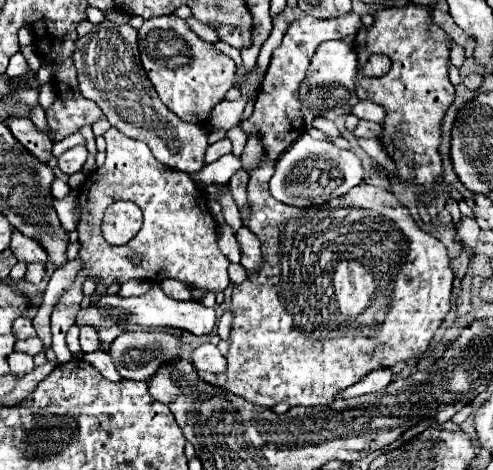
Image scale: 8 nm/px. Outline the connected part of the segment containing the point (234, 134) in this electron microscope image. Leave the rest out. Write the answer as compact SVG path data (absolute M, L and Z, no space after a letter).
M234 126L234 128L230 128L230 130L228 130L228 134L226 134L226 136L234 142L234 150L232 150L232 154L234 154L236 158L240 158L242 150L244 150L244 144L246 144L246 134L244 134L238 126Z

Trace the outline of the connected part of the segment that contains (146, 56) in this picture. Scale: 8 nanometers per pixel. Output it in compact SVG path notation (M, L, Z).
M170 14L144 20L138 30L138 48L142 66L158 92L160 100L182 120L206 124L212 108L220 104L232 86L236 64L232 58L218 54L210 42L198 38L182 18Z

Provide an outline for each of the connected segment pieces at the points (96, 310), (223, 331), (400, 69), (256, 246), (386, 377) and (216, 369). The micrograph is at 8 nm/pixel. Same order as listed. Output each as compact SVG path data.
M154 286L148 294L144 296L130 296L124 298L120 294L104 294L102 300L90 304L88 308L82 308L76 316L78 326L94 326L94 328L110 328L114 324L118 326L172 326L172 328L182 328L192 334L208 334L214 330L216 324L216 312L214 308L204 308L200 302L190 300L190 302L178 302L168 298L160 286Z
M226 310L226 312L222 314L222 318L220 318L220 322L218 322L216 332L218 332L218 336L220 336L222 340L228 338L228 334L230 334L230 330L232 330L232 318L234 318L232 310Z
M410 4L408 8L388 8L374 14L370 28L362 26L354 40L358 62L368 60L370 54L386 54L392 60L388 74L380 78L364 78L358 72L358 98L372 100L386 108L382 146L396 162L398 176L392 180L408 180L426 188L438 182L442 160L438 154L440 120L454 100L454 86L448 78L450 66L450 36L430 20L430 8Z
M242 226L238 232L236 232L236 238L238 238L238 244L240 244L240 250L242 250L242 266L250 272L258 272L260 266L262 266L262 250L260 250L260 240L246 228Z
M374 370L370 374L366 374L360 382L352 384L350 388L346 388L344 392L338 394L338 398L352 398L352 396L358 396L358 394L366 394L366 392L374 392L374 390L380 390L384 388L388 382L392 380L392 374L390 370Z
M210 342L198 346L192 352L192 360L194 360L194 366L198 370L206 370L206 372L212 372L212 374L222 374L222 372L228 370L226 358L220 354L218 346L214 346Z

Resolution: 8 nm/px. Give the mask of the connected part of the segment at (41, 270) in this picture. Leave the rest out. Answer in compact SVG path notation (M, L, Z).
M28 264L28 270L26 270L24 280L32 282L32 284L40 284L42 278L44 278L44 274L46 274L44 264Z

